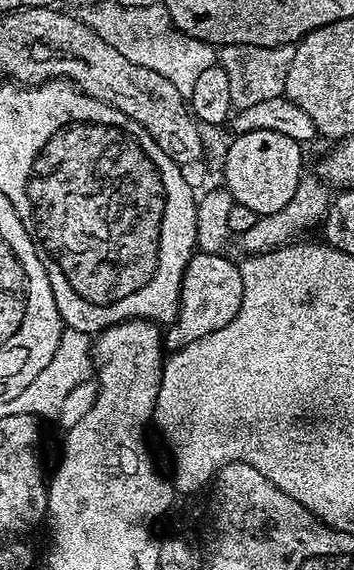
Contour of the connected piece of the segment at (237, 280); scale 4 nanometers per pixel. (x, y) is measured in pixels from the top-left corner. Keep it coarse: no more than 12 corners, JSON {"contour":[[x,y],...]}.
{"contour":[[196,252],[162,341],[186,347],[233,322],[245,284],[225,254]]}

